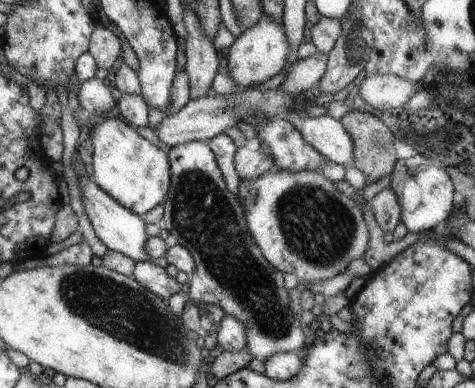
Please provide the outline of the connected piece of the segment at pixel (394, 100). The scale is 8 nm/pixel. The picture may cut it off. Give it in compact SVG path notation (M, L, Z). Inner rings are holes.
M369 74L362 80L360 96L376 110L394 110L404 106L416 92L426 86L426 80L410 82L396 75Z

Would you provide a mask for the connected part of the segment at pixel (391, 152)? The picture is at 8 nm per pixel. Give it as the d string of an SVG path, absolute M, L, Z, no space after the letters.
M350 110L340 118L340 121L344 128L347 128L348 134L355 144L353 165L364 174L366 184L370 185L386 175L390 176L397 162L396 150L394 149L395 136L380 117L374 113Z

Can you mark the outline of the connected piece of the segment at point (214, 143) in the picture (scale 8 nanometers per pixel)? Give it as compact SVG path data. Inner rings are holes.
M220 133L211 140L206 141L208 148L215 153L216 160L219 167L222 169L223 176L226 178L227 187L231 189L232 194L238 197L238 190L240 190L240 176L234 170L234 154L237 150L234 141L226 134Z

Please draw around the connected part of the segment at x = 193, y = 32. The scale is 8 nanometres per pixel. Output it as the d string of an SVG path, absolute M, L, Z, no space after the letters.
M186 4L183 9L184 24L188 30L184 66L190 82L190 96L192 99L199 99L212 94L212 82L220 70L220 62L213 40L198 26L200 22L192 8L190 4Z

